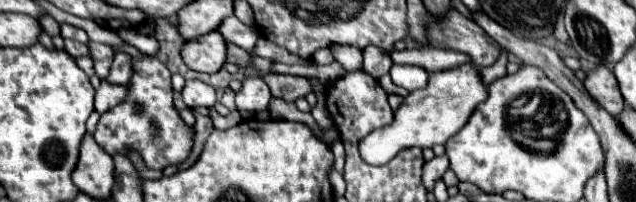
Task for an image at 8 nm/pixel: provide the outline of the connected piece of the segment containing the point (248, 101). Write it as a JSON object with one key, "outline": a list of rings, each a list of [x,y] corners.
{"outline":[[[255,77],[255,79],[243,79],[243,87],[237,93],[235,103],[237,103],[239,111],[257,115],[257,113],[261,113],[261,111],[267,109],[269,99],[271,99],[269,87],[265,85],[263,79]]]}

